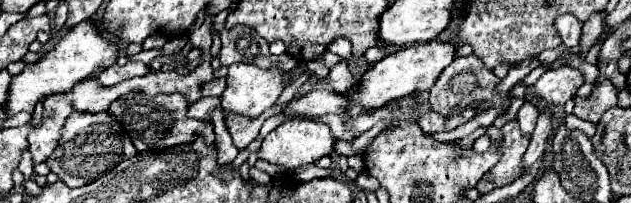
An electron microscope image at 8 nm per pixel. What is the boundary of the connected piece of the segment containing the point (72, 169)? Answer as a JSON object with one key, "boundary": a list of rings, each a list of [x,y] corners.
{"boundary":[[[108,111],[72,113],[62,129],[60,143],[54,149],[52,157],[48,157],[46,165],[68,187],[84,187],[84,185],[96,181],[96,177],[110,173],[120,161],[126,161],[126,159],[134,157],[136,153],[138,151],[132,145],[126,129]]]}

